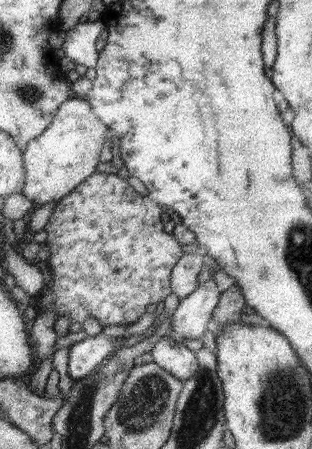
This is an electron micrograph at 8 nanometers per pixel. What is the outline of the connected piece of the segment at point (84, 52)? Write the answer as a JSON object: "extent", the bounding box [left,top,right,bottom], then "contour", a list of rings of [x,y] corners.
{"extent":[60,18,106,68],"contour":[[[100,18],[94,22],[78,23],[76,27],[66,31],[66,38],[60,48],[64,50],[64,56],[86,68],[96,68],[99,55],[96,51],[96,40],[104,28],[106,24]]]}

